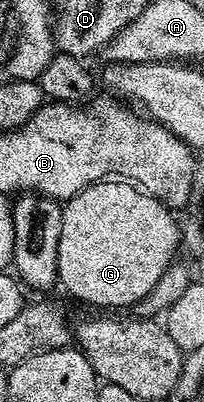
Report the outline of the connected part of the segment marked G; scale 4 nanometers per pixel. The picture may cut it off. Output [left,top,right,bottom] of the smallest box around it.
[57,182,179,310]

